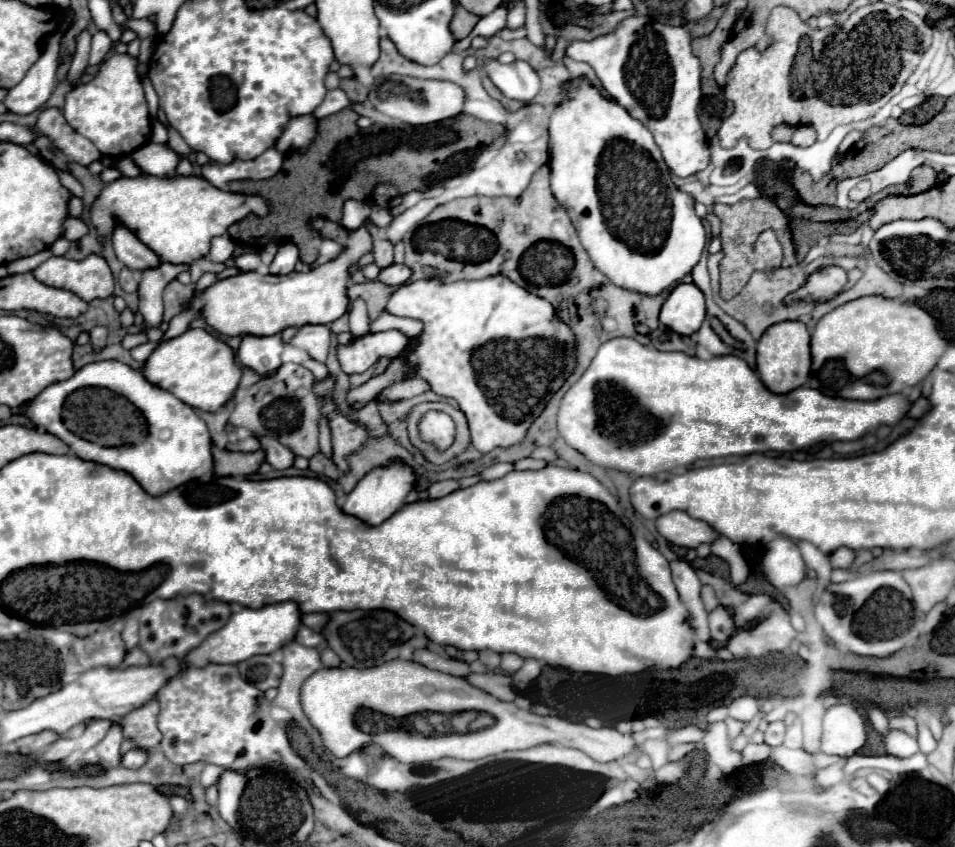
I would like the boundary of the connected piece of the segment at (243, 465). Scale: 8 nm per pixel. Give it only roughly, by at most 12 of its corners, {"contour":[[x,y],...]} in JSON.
{"contour":[[213,446],[215,476],[249,476],[265,452],[229,452]]}

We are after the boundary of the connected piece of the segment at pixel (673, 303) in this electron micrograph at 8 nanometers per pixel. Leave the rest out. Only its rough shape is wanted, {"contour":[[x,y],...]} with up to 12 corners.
{"contour":[[695,284],[673,288],[659,320],[691,336],[705,320]]}

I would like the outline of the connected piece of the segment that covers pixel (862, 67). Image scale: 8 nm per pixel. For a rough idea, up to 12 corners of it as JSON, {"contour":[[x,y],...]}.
{"contour":[[875,2],[809,28],[777,6],[771,44],[729,72],[717,136],[771,146],[779,124],[877,114],[931,26]]}

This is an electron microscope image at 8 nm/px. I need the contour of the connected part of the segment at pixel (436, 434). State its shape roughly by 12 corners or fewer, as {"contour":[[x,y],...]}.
{"contour":[[427,412],[419,436],[437,450],[455,440],[455,422],[445,412]]}

